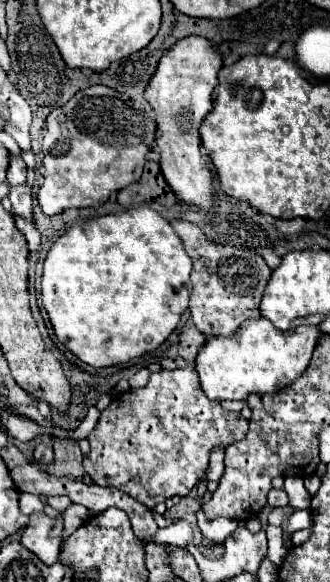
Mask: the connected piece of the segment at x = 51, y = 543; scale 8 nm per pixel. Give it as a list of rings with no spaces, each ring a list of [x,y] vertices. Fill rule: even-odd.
[[[32,513],[28,525],[22,529],[20,543],[40,557],[42,563],[52,565],[58,561],[60,545],[62,545],[62,529],[64,529],[64,513],[58,517],[48,517],[42,513]]]

